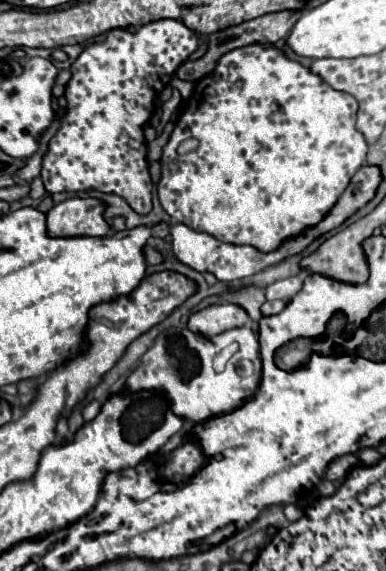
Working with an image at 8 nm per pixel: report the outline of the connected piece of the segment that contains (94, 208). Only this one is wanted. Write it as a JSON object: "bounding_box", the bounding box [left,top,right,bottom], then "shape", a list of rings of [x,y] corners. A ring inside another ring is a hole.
{"bounding_box":[46,197,112,237],"shape":[[[96,197],[66,199],[46,213],[48,233],[52,233],[52,237],[104,237],[112,231],[104,219],[104,211],[106,203]]]}

